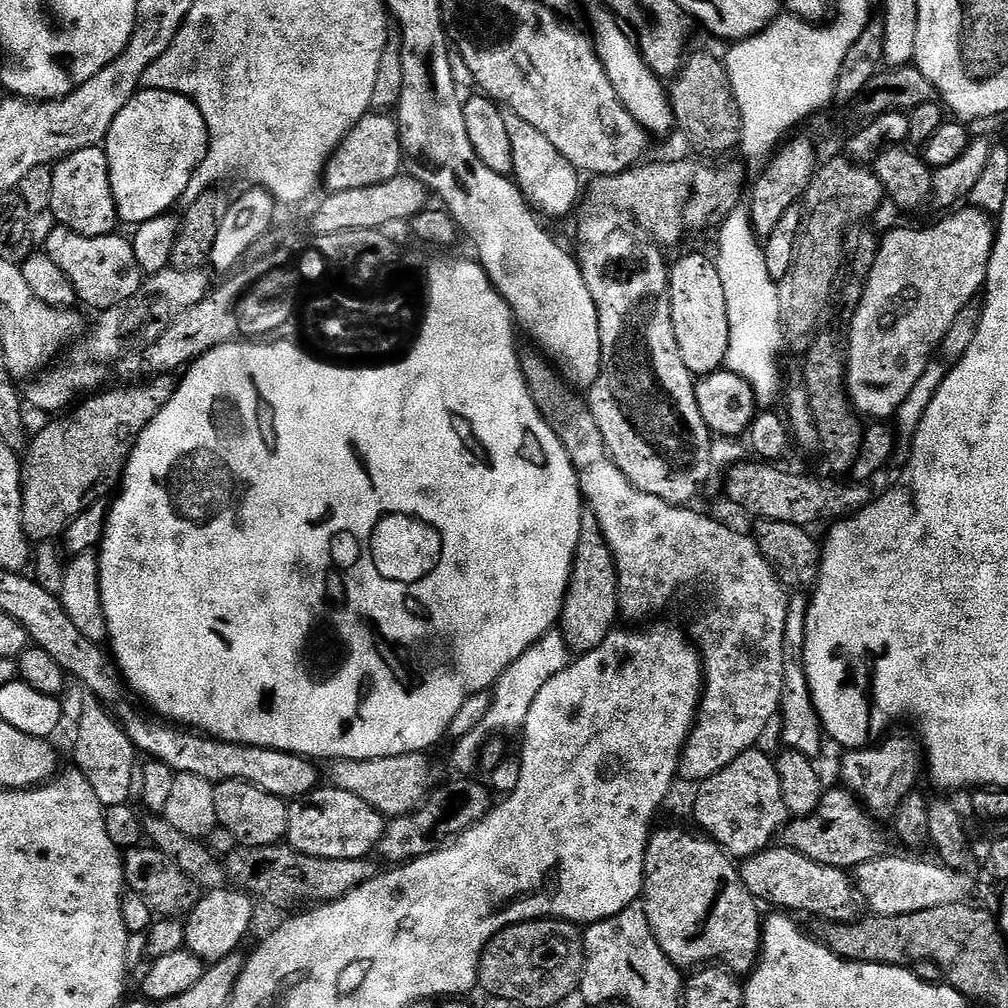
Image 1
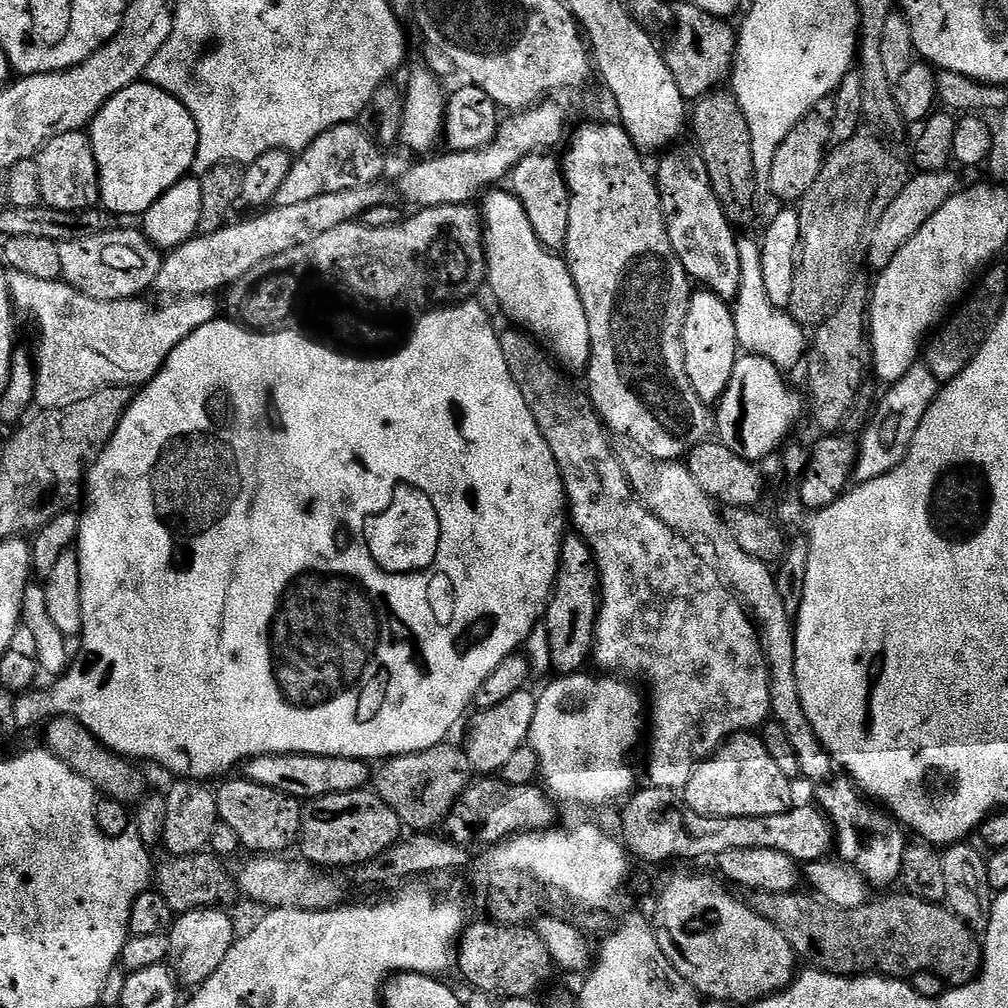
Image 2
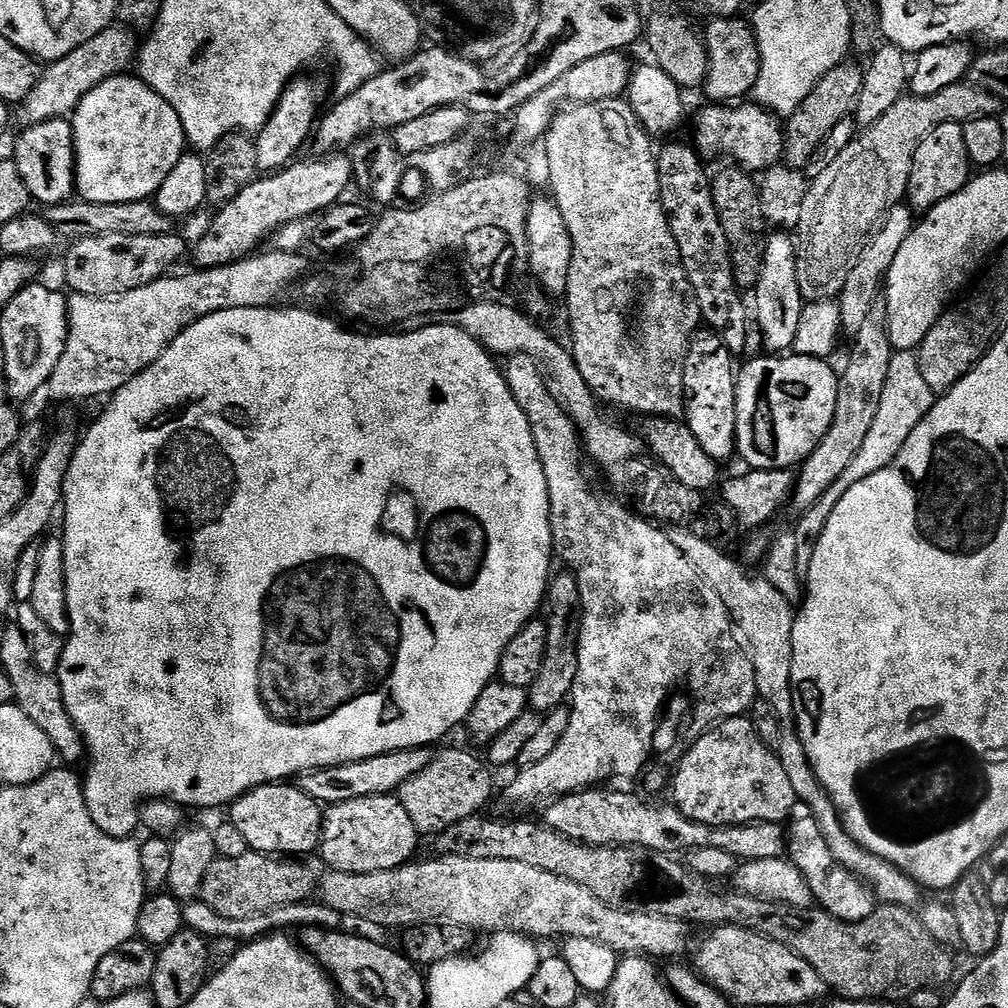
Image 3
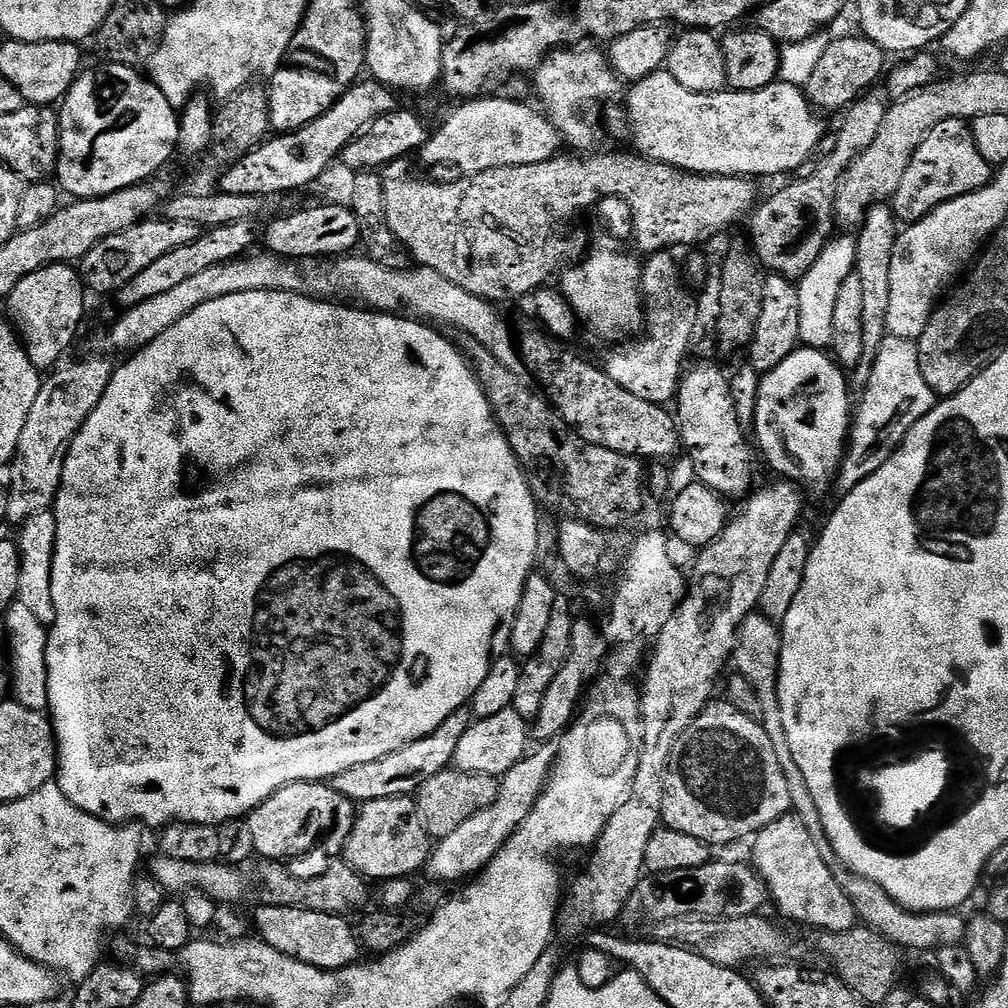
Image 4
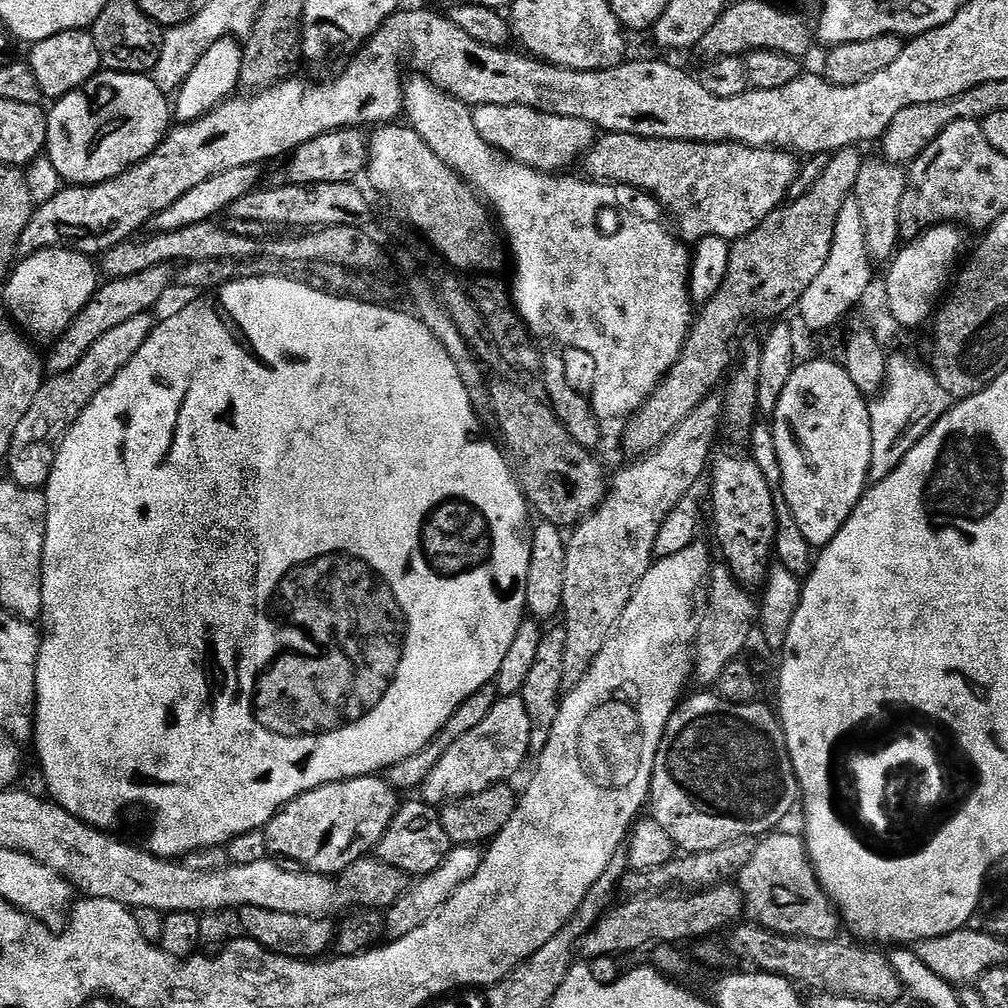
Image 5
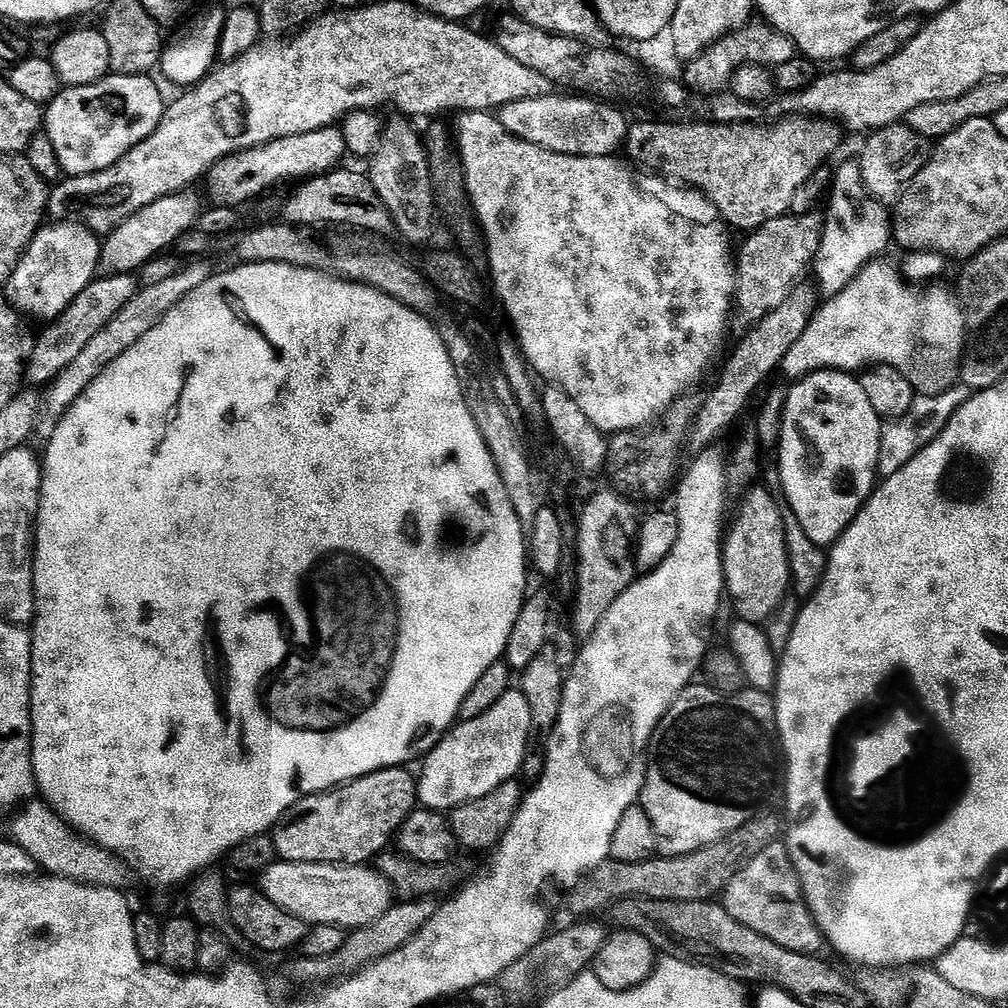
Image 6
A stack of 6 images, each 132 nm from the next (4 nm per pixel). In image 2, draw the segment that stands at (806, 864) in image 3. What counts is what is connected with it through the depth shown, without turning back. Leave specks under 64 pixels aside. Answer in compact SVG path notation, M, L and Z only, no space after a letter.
M836 774L819 785L815 803L834 826L834 848L839 859L855 870L873 889L888 888L900 879L906 847L905 829L875 803L866 802L859 788L847 774Z

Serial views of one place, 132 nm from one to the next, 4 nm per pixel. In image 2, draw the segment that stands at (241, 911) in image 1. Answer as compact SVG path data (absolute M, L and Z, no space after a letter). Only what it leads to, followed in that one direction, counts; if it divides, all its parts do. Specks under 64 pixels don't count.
M199 908L193 912L177 915L172 921L171 928L166 935L168 938L168 959L166 961L172 969L173 976L181 985L192 984L199 986L222 966L226 954L230 954L233 944L238 939L238 931L227 916L227 911L220 908Z

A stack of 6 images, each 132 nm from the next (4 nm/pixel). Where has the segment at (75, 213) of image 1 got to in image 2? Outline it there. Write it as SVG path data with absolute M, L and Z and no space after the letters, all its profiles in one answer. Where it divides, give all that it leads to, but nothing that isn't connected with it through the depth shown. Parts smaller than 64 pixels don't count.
M87 131L58 134L41 146L34 157L38 170L40 199L47 207L58 210L86 210L100 204L100 175Z

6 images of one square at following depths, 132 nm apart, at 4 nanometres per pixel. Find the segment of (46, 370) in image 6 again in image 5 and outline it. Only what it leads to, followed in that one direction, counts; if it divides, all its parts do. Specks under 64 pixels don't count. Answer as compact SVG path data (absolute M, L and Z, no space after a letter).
M171 264L154 266L150 270L142 270L142 274L130 274L130 278L118 278L108 280L97 287L96 295L70 322L70 326L65 330L64 335L51 345L52 348L46 352L46 368L51 375L66 374L66 370L74 370L82 358L86 358L86 350L102 338L102 334L107 334L109 330L114 330L117 326L122 326L129 318L134 318L143 312L149 313L152 307L163 298L168 292L168 287L174 284L174 268Z

